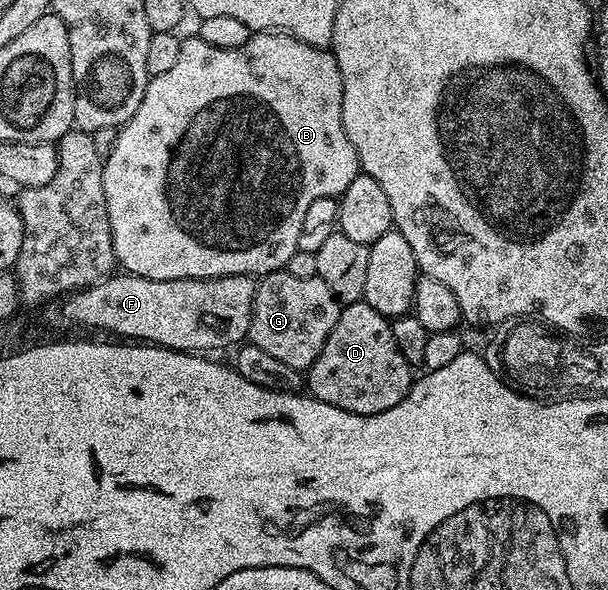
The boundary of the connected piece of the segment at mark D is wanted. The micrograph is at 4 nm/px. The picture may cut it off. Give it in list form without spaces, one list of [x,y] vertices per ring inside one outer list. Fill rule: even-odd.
[[[359,300],[345,303],[339,309],[336,328],[324,340],[324,348],[310,366],[304,382],[309,397],[324,404],[332,404],[349,414],[375,414],[396,408],[404,400],[412,381],[410,372],[412,366],[397,347],[391,319]]]

